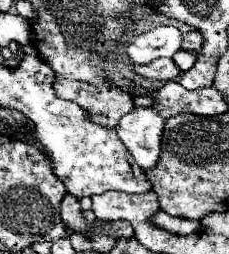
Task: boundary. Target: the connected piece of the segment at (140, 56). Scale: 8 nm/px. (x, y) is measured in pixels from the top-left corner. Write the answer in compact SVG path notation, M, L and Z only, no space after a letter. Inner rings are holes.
M158 26L136 36L126 54L134 64L148 64L160 56L174 56L182 48L182 30L176 26Z

